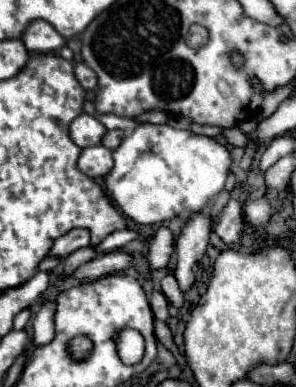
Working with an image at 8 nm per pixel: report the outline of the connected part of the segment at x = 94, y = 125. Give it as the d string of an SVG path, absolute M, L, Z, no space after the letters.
M82 113L78 115L72 123L70 123L70 139L78 145L78 147L90 147L90 145L98 145L102 135L106 133L106 127L92 115Z

